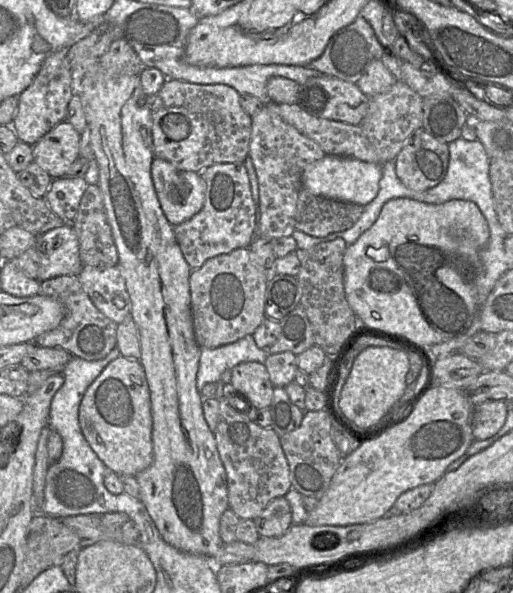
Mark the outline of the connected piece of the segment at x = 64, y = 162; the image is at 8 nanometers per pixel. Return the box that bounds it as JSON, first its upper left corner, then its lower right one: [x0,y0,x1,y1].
[32,122,80,179]

